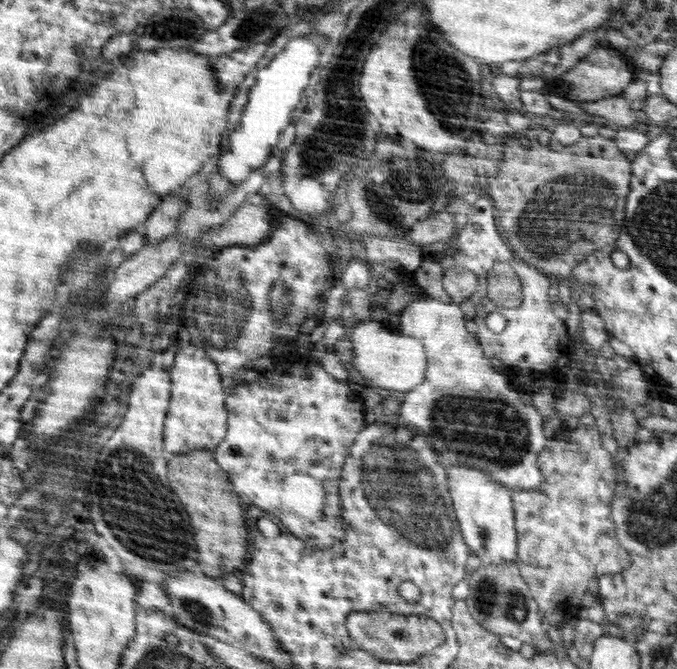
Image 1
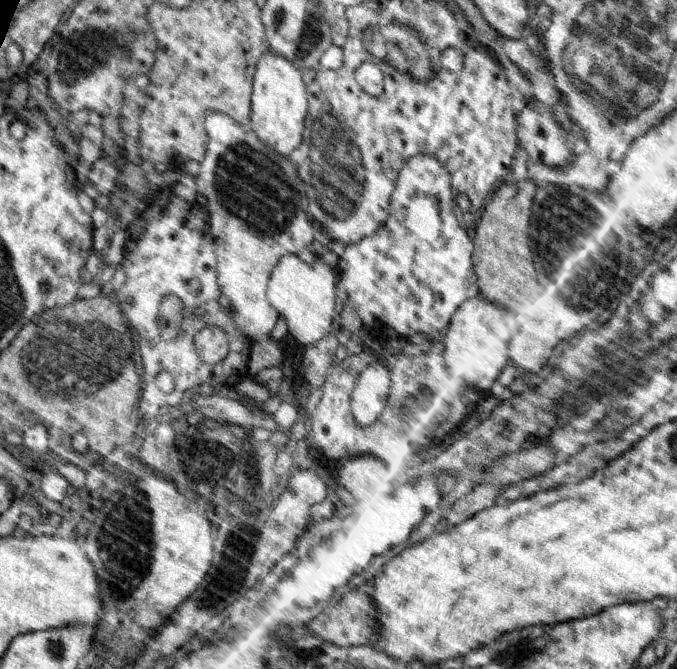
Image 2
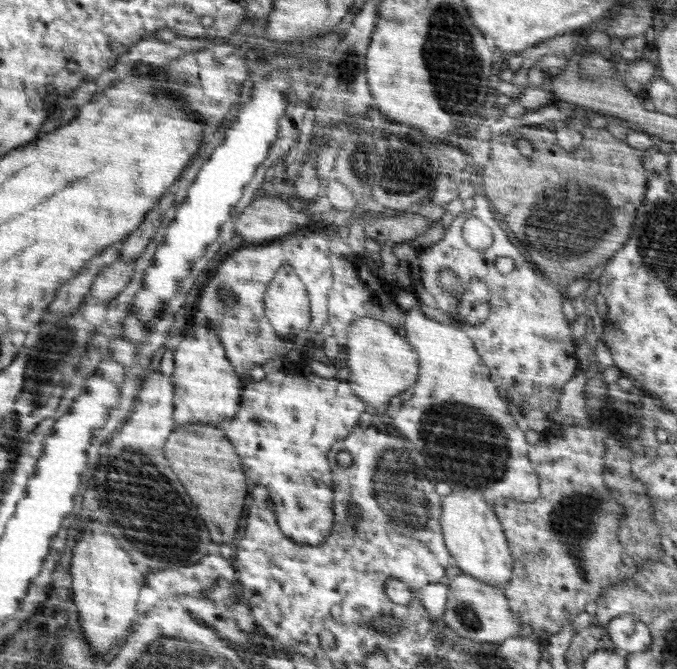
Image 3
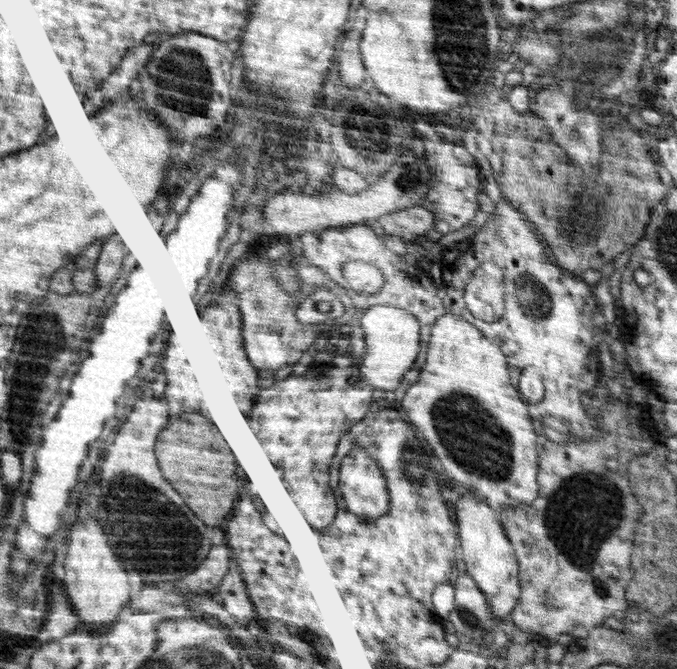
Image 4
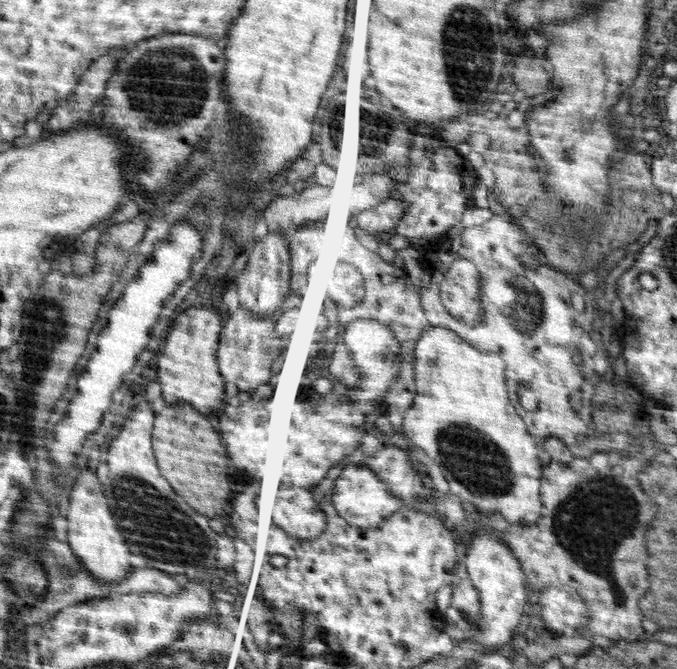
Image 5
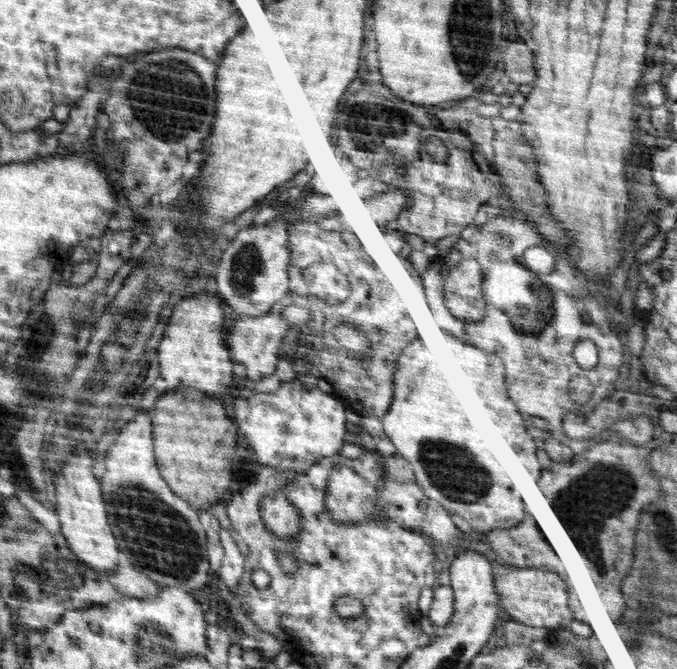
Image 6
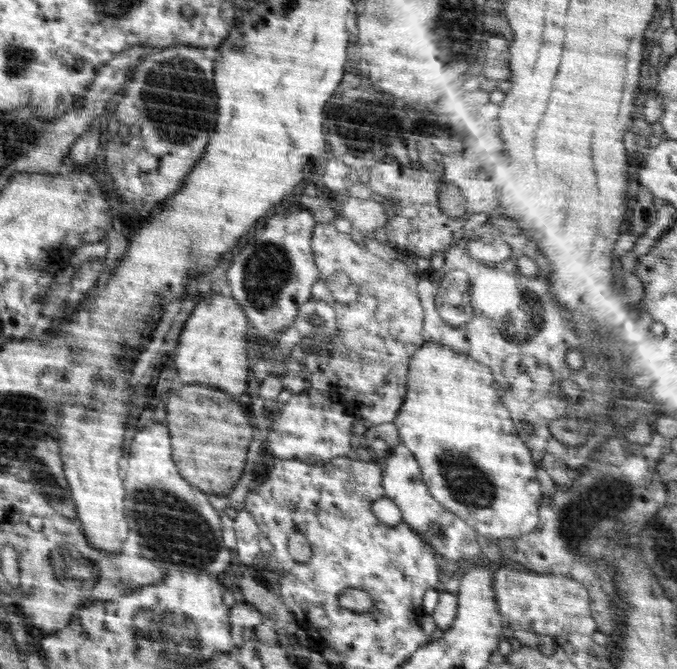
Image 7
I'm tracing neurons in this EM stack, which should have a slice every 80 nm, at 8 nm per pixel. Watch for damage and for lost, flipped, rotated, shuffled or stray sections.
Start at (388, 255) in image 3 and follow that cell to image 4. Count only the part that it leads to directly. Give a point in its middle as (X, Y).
(408, 224)

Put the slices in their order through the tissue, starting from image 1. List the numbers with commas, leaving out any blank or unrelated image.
1, 2, 3, 4, 5, 6, 7

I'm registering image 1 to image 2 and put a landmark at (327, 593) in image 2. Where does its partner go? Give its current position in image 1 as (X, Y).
(252, 93)

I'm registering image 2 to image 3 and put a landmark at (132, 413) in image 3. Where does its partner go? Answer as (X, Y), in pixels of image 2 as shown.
(562, 336)

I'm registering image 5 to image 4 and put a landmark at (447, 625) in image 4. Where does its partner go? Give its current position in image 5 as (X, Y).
(448, 622)

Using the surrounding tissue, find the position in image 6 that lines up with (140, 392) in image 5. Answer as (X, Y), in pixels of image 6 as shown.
(138, 392)

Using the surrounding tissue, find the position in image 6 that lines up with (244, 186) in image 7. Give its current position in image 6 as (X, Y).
(231, 186)

